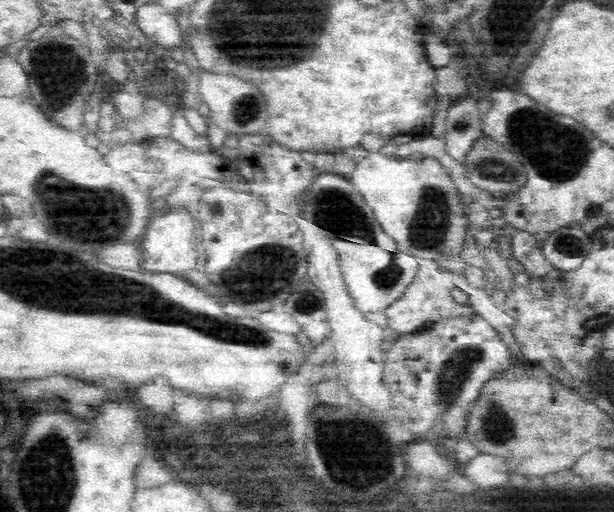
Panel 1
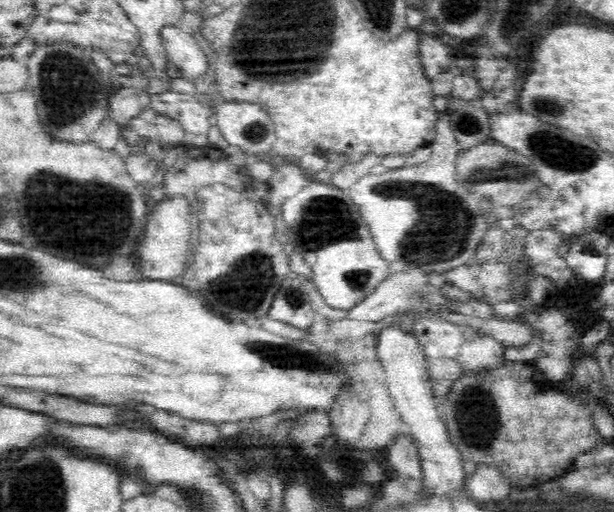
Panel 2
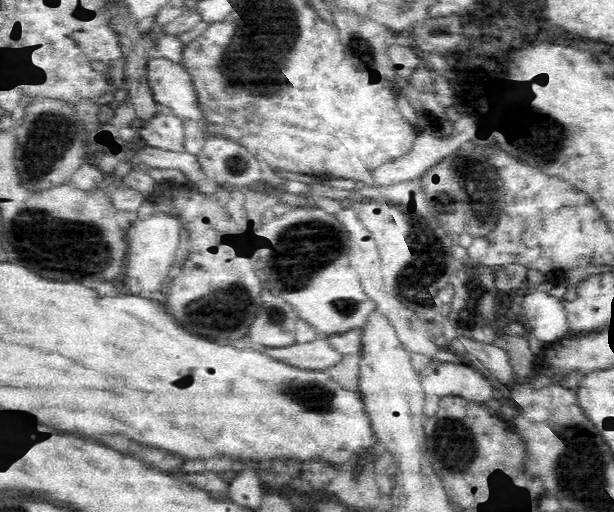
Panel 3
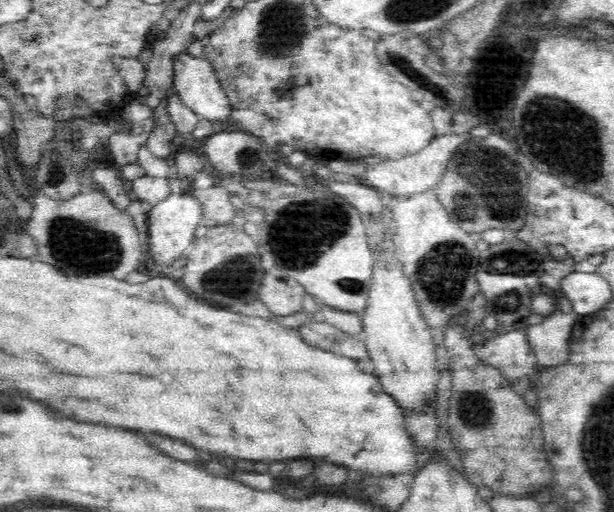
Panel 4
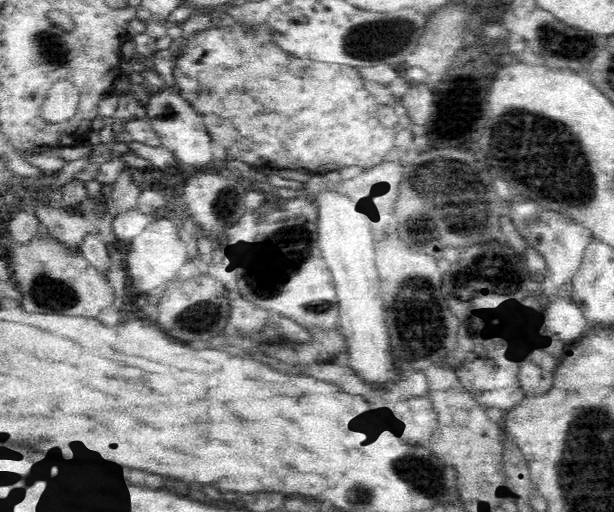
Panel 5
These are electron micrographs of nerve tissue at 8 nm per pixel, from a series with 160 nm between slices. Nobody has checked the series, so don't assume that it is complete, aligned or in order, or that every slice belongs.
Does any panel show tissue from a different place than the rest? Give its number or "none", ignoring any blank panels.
none

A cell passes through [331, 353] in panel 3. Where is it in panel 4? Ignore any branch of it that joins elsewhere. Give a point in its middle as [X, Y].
[322, 335]

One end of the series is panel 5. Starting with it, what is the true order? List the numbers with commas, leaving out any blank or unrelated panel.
5, 4, 3, 2, 1

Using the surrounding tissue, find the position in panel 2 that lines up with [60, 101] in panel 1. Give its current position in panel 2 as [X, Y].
[70, 93]

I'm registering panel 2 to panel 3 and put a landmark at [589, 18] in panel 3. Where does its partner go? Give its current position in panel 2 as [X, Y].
[600, 6]

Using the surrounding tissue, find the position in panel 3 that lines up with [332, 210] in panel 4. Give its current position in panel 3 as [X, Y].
[319, 235]

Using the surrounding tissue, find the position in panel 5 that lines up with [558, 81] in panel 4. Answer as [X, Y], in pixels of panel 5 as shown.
[527, 88]

